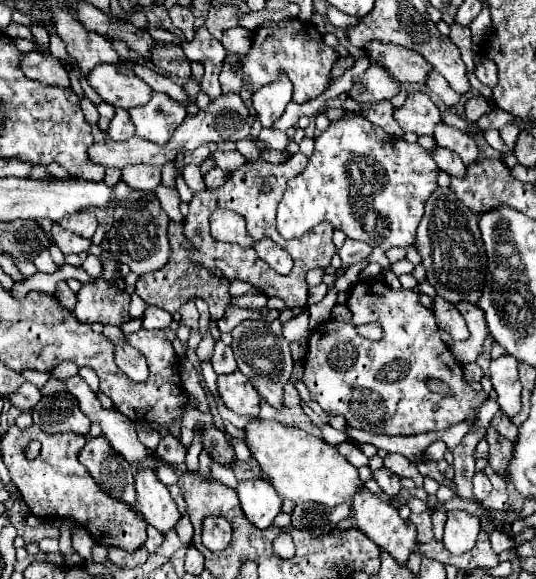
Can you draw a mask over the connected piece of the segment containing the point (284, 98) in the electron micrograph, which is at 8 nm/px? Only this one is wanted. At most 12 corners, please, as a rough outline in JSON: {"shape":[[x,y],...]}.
{"shape":[[286,75],[258,89],[252,107],[272,127],[292,99]]}

